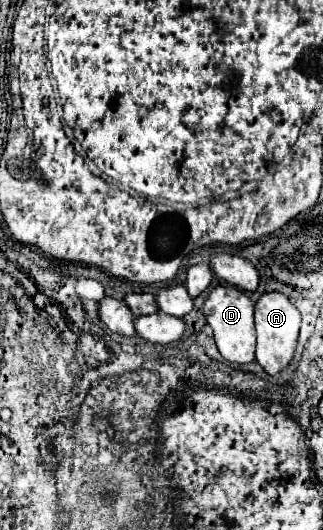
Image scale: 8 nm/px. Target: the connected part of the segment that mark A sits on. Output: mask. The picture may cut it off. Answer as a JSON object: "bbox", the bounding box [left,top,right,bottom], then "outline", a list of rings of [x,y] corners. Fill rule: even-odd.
{"bbox":[256,292,300,376],"outline":[[[268,292],[262,294],[262,298],[256,302],[256,362],[270,374],[276,376],[284,368],[290,366],[296,344],[298,344],[298,330],[300,330],[300,312],[298,308],[280,292]]]}

